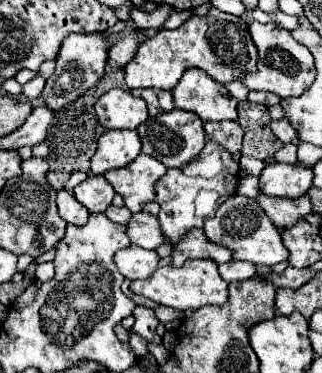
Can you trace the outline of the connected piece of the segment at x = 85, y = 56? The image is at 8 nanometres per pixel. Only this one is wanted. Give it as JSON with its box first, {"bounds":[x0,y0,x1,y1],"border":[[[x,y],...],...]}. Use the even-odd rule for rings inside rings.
{"bounds":[41,32,107,112],"border":[[[97,32],[97,34],[71,34],[57,56],[57,68],[53,72],[51,78],[47,78],[47,84],[43,88],[41,98],[45,100],[45,106],[51,108],[53,112],[57,112],[61,106],[65,106],[67,102],[77,100],[83,92],[87,92],[91,86],[95,86],[99,82],[99,78],[103,76],[105,64],[107,64],[107,38]]]}

